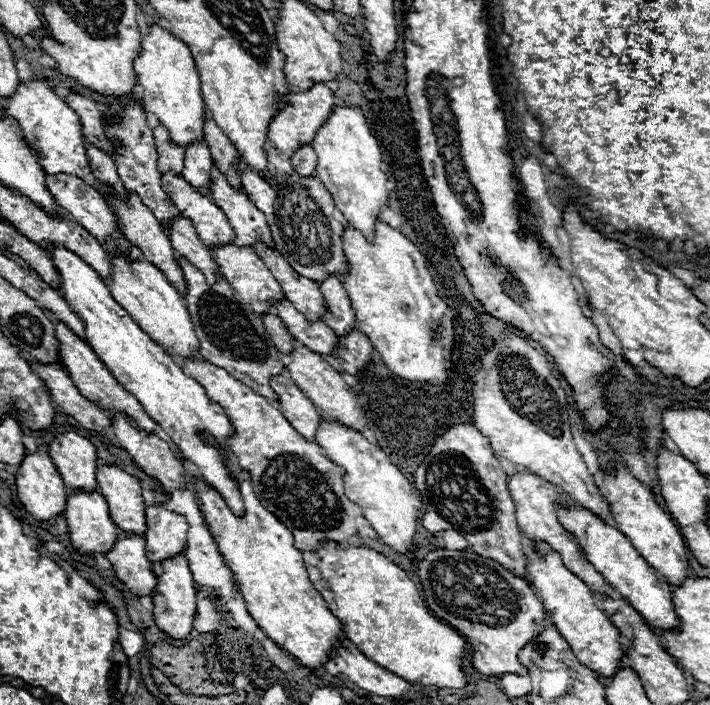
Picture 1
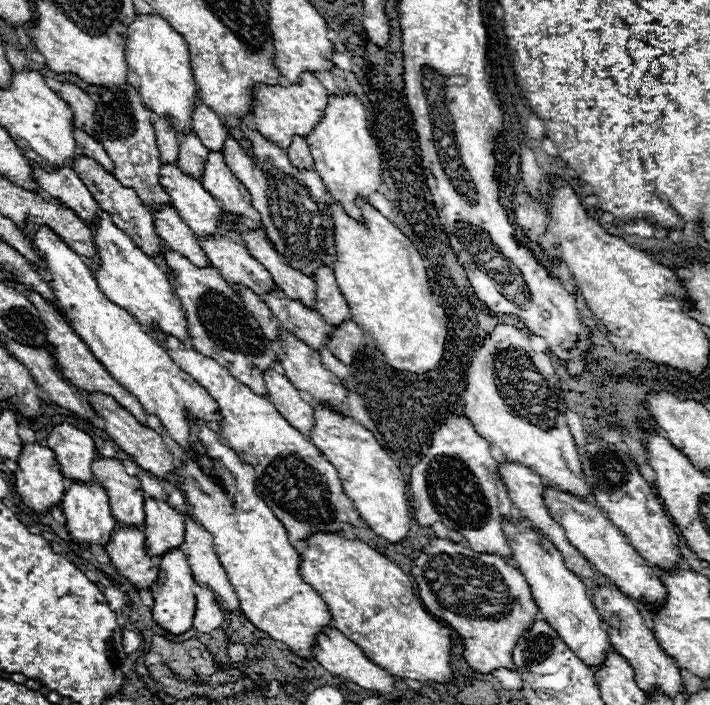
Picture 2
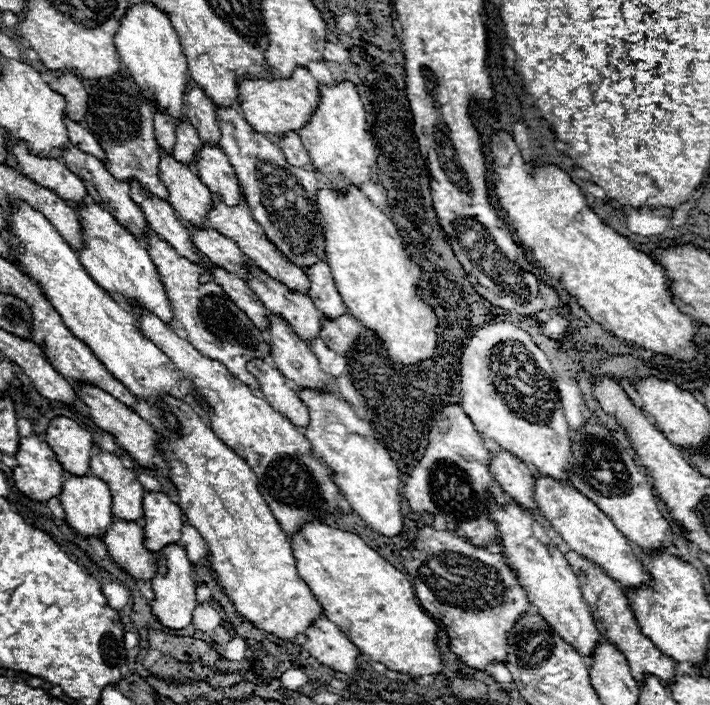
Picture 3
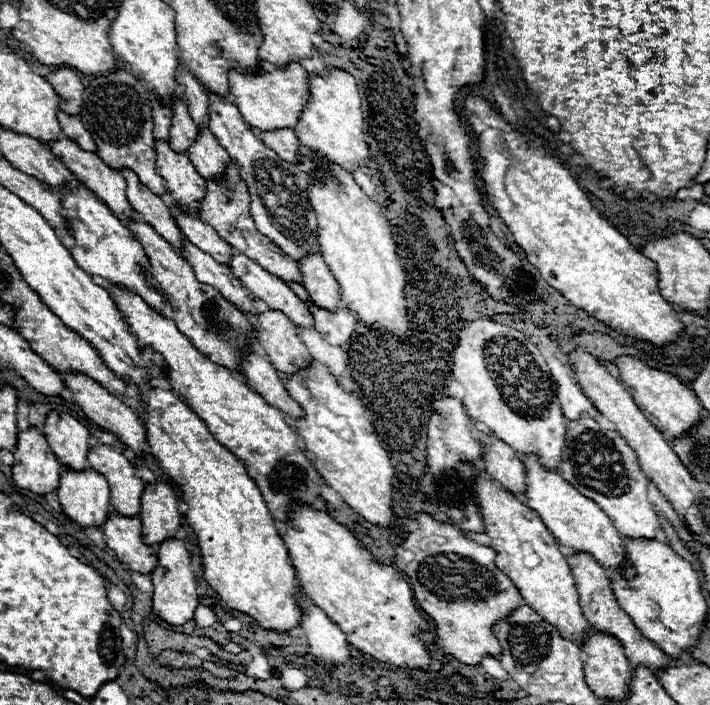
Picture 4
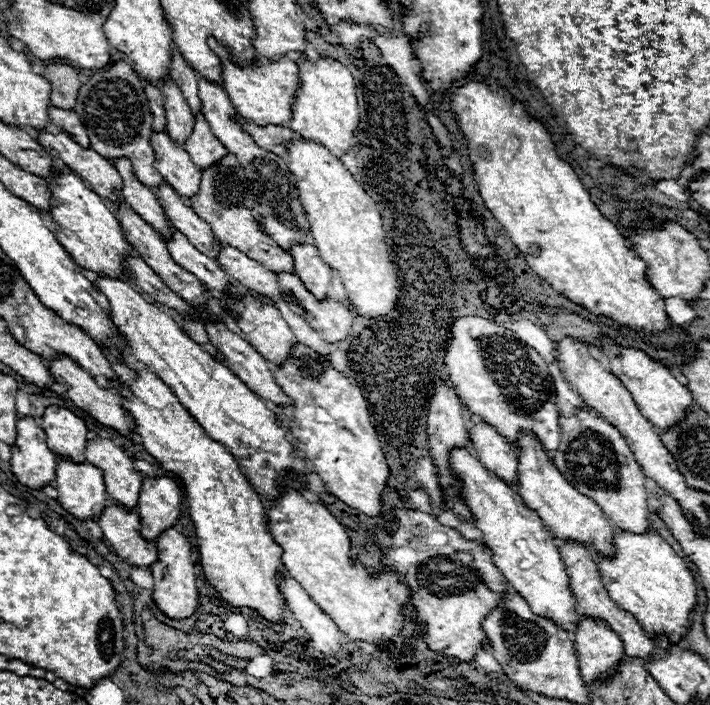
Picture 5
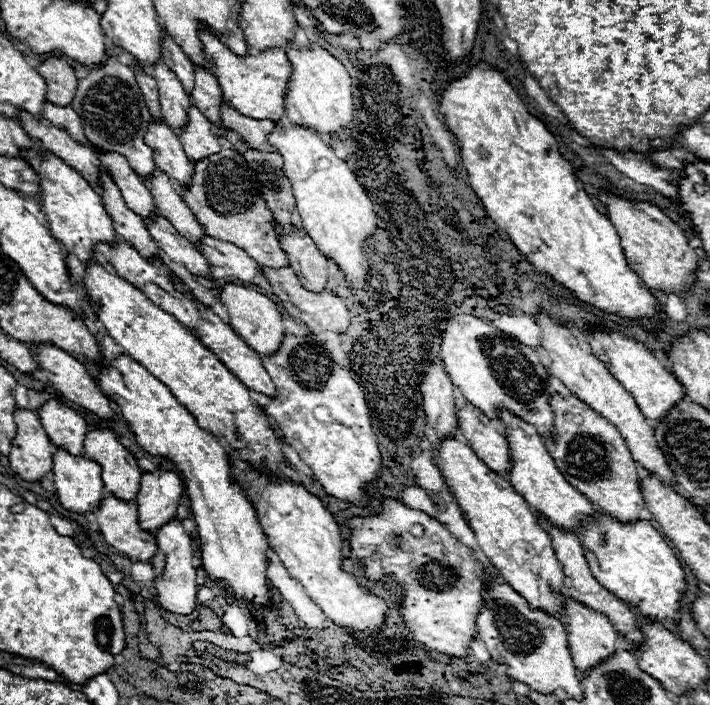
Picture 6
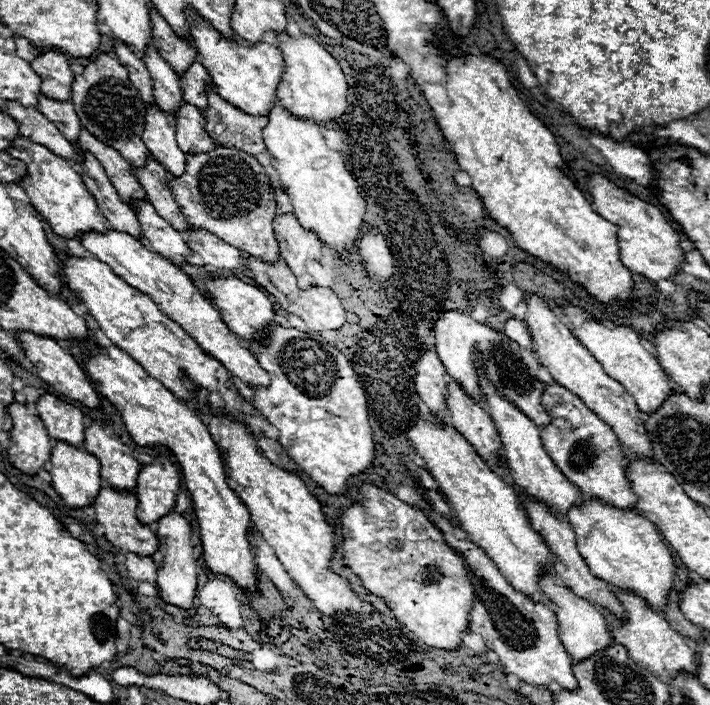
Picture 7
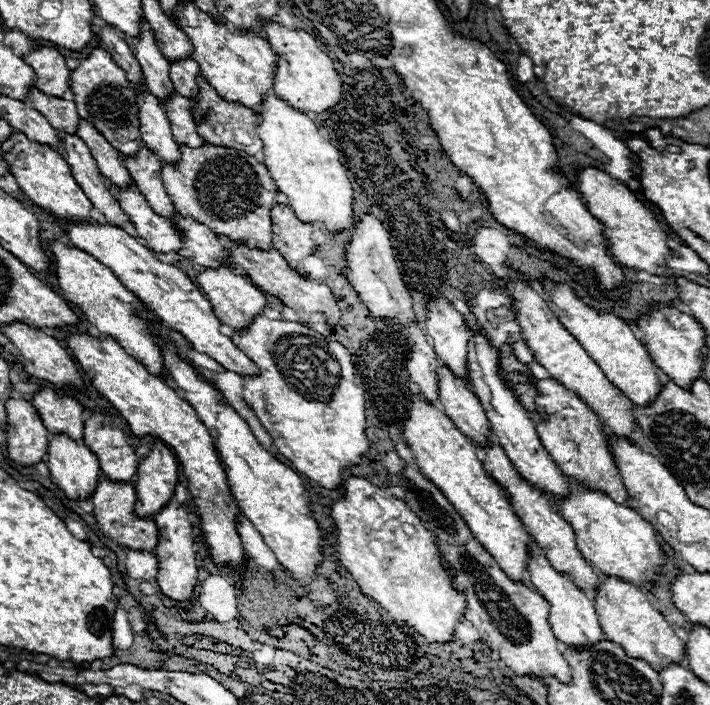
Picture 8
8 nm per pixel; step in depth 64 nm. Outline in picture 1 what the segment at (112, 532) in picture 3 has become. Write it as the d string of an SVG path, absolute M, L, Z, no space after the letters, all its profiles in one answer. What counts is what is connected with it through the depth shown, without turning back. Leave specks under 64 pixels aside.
M118 534L114 548L106 554L112 562L116 576L136 594L136 596L152 596L156 588L154 564L146 558L146 542L144 536L136 534Z

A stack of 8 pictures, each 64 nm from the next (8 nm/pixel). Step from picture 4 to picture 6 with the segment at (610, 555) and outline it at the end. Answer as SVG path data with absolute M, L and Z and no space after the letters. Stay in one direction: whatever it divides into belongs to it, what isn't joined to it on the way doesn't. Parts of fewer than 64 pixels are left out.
M500 410L498 414L500 414L502 428L504 428L504 438L508 442L510 460L512 460L510 482L514 484L516 492L520 492L520 496L524 496L524 500L534 510L544 514L552 524L556 524L564 530L576 530L578 520L582 516L588 516L594 512L592 502L582 492L578 492L572 484L566 482L562 472L556 468L552 456L548 454L544 438L538 434L538 430L532 424L514 416L508 410Z

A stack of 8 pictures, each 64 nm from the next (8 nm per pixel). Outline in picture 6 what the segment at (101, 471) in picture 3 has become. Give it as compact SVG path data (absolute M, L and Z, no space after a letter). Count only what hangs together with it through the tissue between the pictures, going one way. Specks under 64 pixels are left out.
M94 428L88 432L84 440L84 456L96 460L102 466L102 482L110 494L122 500L136 498L142 468L128 448L116 440L112 430Z

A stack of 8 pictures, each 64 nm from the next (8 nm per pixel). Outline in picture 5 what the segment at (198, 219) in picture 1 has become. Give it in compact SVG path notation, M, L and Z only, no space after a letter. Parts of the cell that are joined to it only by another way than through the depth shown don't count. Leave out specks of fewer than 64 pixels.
M166 130L152 132L150 144L156 152L156 170L180 196L192 198L198 192L200 170L188 158L186 150L182 150Z

